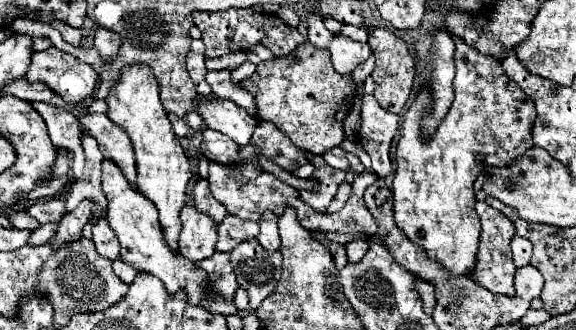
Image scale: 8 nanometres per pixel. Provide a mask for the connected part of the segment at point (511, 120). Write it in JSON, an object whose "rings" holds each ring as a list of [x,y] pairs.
{"rings":[[[455,39],[455,45],[457,45],[457,75],[453,81],[455,101],[451,103],[435,135],[429,141],[423,141],[419,137],[421,133],[419,121],[427,113],[427,107],[431,103],[431,93],[425,89],[415,97],[413,105],[405,115],[403,133],[397,143],[397,151],[395,151],[397,169],[395,169],[391,191],[393,191],[393,213],[395,213],[393,219],[397,227],[415,245],[421,245],[429,255],[429,259],[441,263],[451,277],[467,277],[475,267],[479,233],[481,233],[481,223],[475,213],[473,183],[479,173],[485,173],[485,167],[507,165],[507,161],[513,161],[513,157],[519,157],[521,153],[533,147],[531,129],[535,123],[535,105],[533,99],[529,99],[521,91],[521,87],[509,81],[499,61],[487,61],[487,57],[481,57],[479,53],[473,53],[473,49],[467,49],[463,41]]]}

